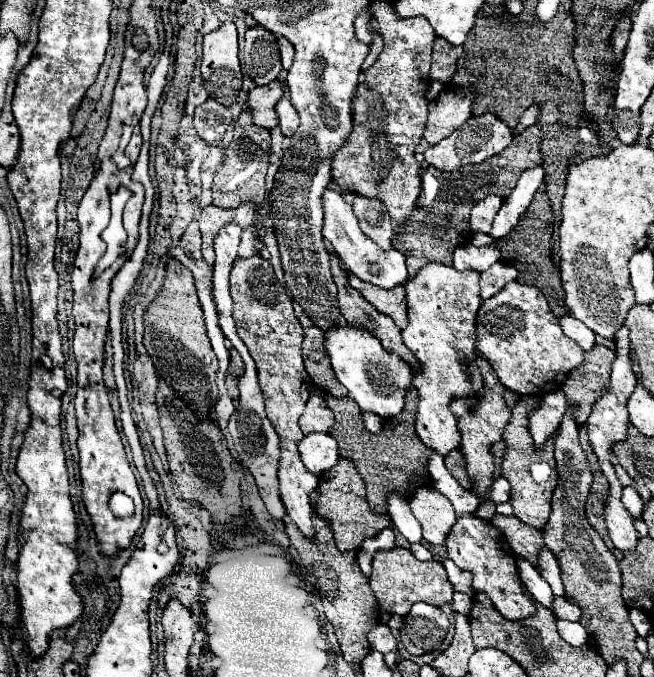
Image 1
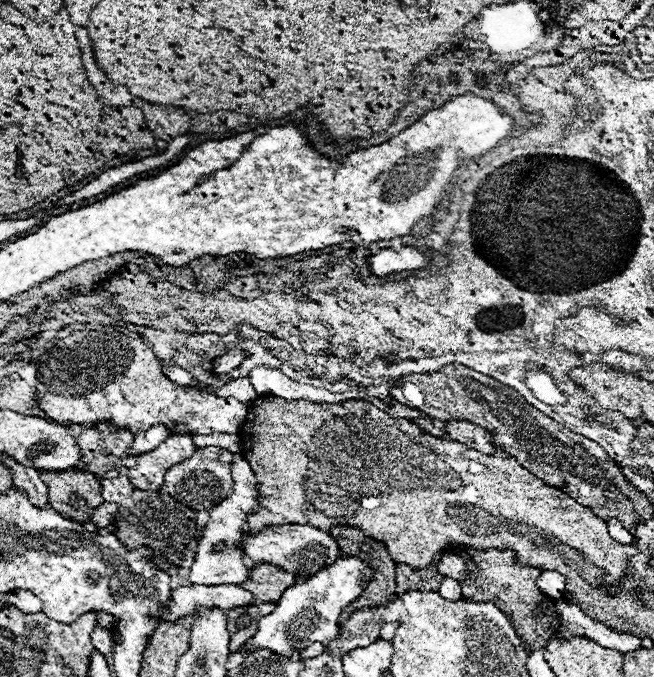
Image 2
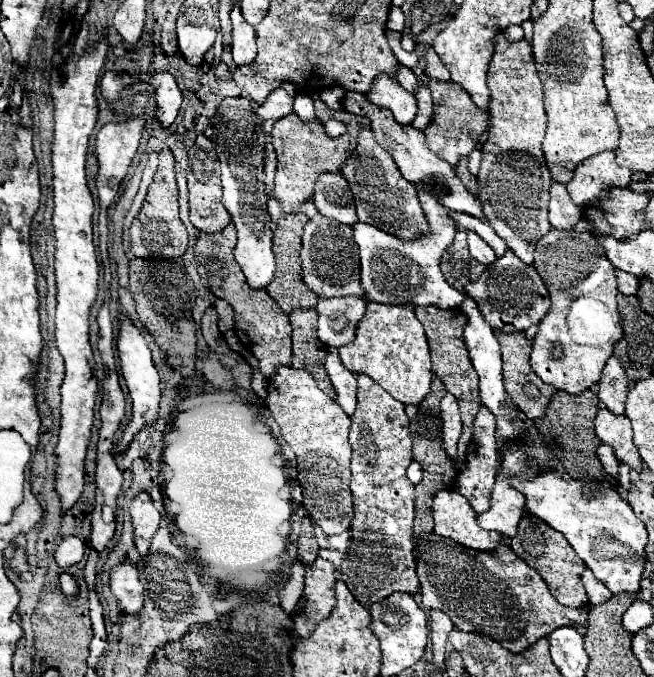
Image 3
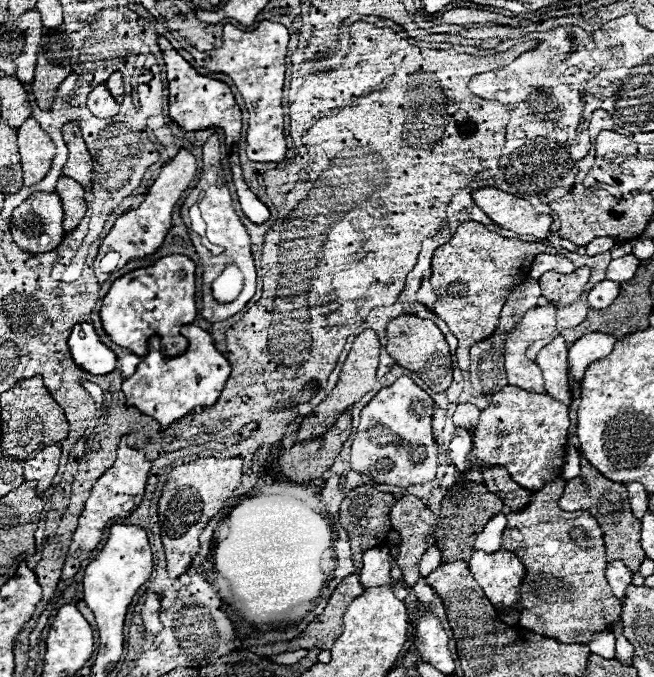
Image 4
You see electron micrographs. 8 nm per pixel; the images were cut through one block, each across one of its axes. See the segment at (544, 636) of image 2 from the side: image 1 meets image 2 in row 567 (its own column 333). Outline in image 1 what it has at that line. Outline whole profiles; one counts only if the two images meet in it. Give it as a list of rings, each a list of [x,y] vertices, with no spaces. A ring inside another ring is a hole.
[[[340,458],[338,464],[322,476],[318,476],[318,488],[320,488],[320,498],[318,498],[318,514],[326,516],[332,522],[334,530],[334,540],[342,550],[358,550],[362,542],[374,534],[378,534],[382,528],[390,526],[388,516],[384,514],[374,514],[366,502],[366,484],[356,472],[356,466],[350,458]]]

